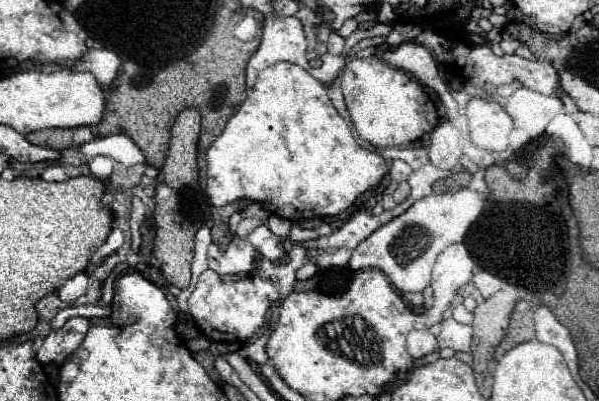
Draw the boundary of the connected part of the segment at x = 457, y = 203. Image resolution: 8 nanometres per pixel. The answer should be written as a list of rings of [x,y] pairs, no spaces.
[[[461,189],[455,193],[429,195],[417,201],[409,211],[395,217],[387,225],[371,233],[359,247],[353,251],[349,267],[353,271],[361,269],[379,269],[389,281],[401,291],[423,291],[431,281],[431,269],[439,253],[451,243],[463,241],[471,223],[483,211],[483,197],[477,191]]]

